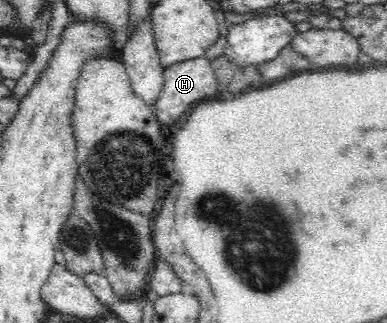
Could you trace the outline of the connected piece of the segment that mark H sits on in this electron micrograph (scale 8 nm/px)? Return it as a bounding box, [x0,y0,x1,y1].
[152,57,219,124]

